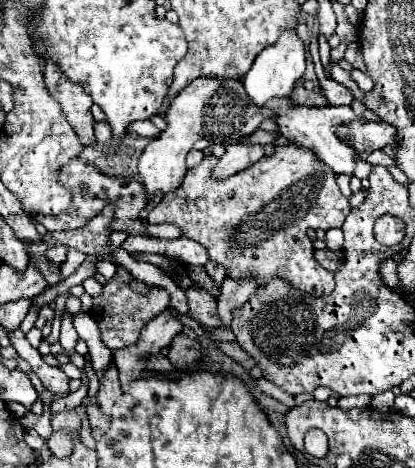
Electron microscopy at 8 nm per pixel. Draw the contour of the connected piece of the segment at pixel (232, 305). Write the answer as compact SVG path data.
M225 280L221 286L221 294L217 296L217 310L221 318L221 328L231 328L233 312L241 308L249 296L257 290L253 280Z

